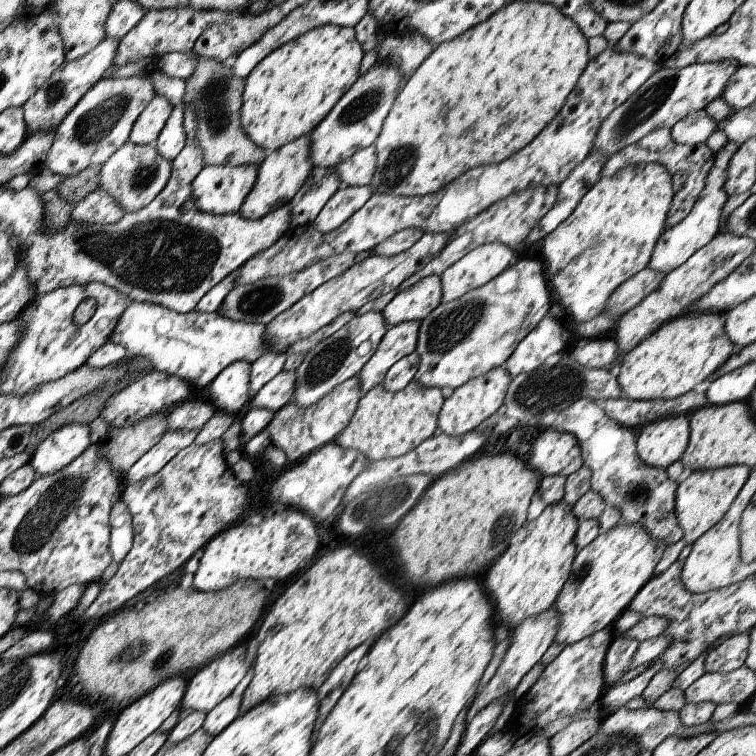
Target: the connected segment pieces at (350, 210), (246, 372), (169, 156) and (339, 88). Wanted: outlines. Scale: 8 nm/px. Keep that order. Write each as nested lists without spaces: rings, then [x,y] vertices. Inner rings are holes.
[[[369,185],[340,186],[314,219],[313,227],[327,233],[346,222],[372,196]]]
[[[236,361],[229,364],[210,383],[210,403],[216,410],[237,414],[250,398],[251,363]]]
[[[180,103],[173,107],[170,118],[154,142],[157,154],[169,161],[173,161],[178,156],[185,147],[187,139],[183,125],[185,106]]]
[[[324,25],[279,46],[245,78],[241,125],[257,145],[269,152],[314,130],[359,77],[365,52],[352,27]]]

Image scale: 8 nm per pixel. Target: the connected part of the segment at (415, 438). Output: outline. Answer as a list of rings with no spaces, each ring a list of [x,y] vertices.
[[[414,380],[397,392],[384,389],[383,383],[377,384],[358,401],[349,425],[334,442],[361,450],[370,462],[405,455],[434,434],[444,401],[440,387],[423,387]]]

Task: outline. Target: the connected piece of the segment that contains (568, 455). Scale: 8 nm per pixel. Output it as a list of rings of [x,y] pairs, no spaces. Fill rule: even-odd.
[[[543,428],[530,449],[528,465],[541,477],[569,474],[583,467],[578,439],[566,431]]]

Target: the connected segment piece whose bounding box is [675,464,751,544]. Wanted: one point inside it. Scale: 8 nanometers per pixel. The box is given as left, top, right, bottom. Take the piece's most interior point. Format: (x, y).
(703, 497)

